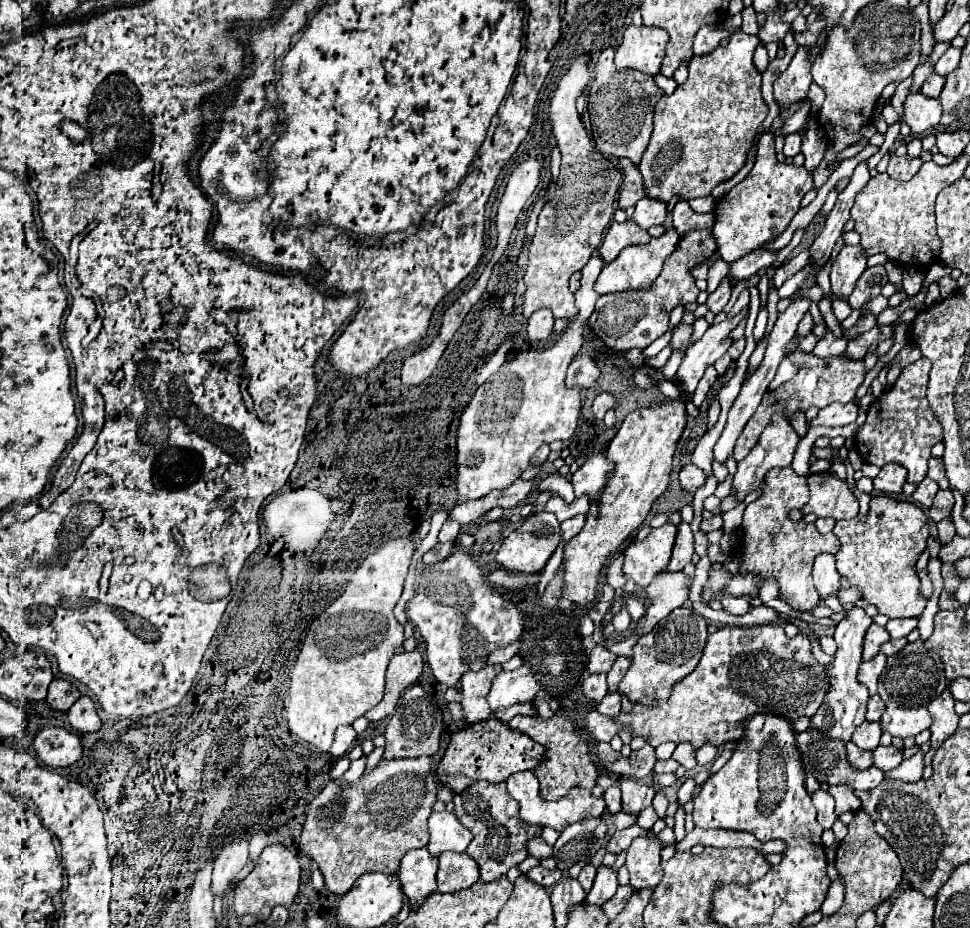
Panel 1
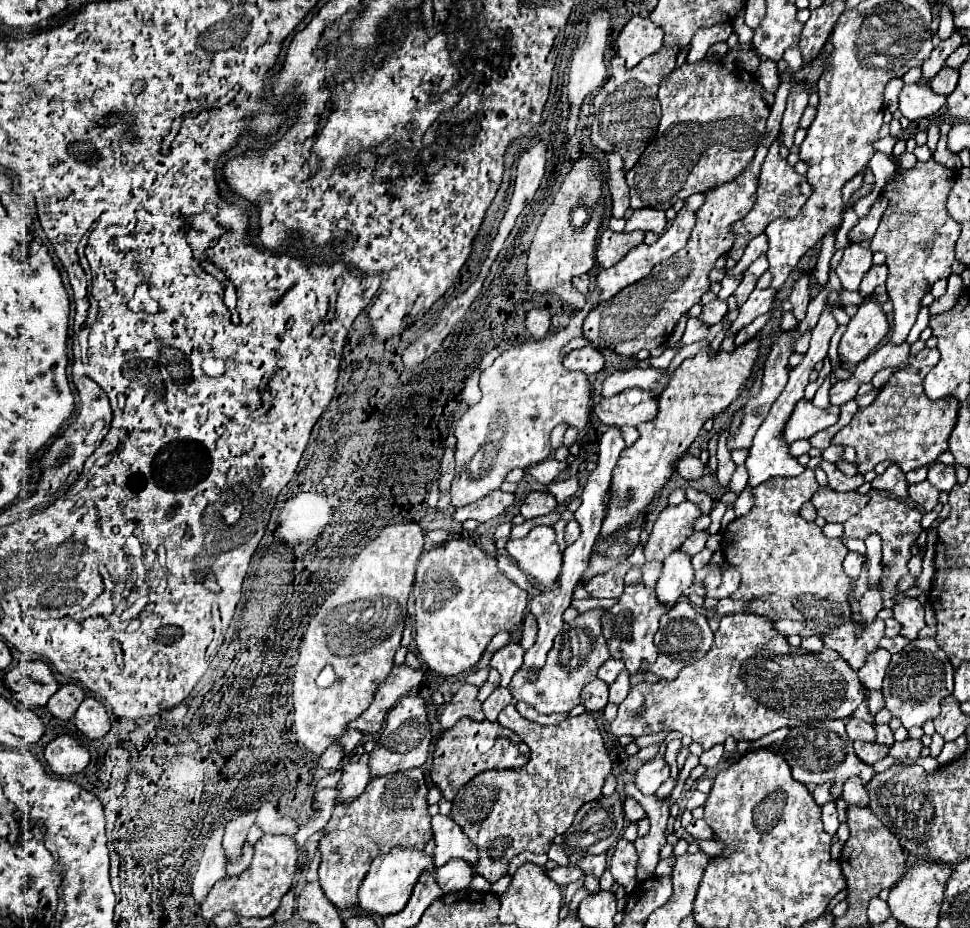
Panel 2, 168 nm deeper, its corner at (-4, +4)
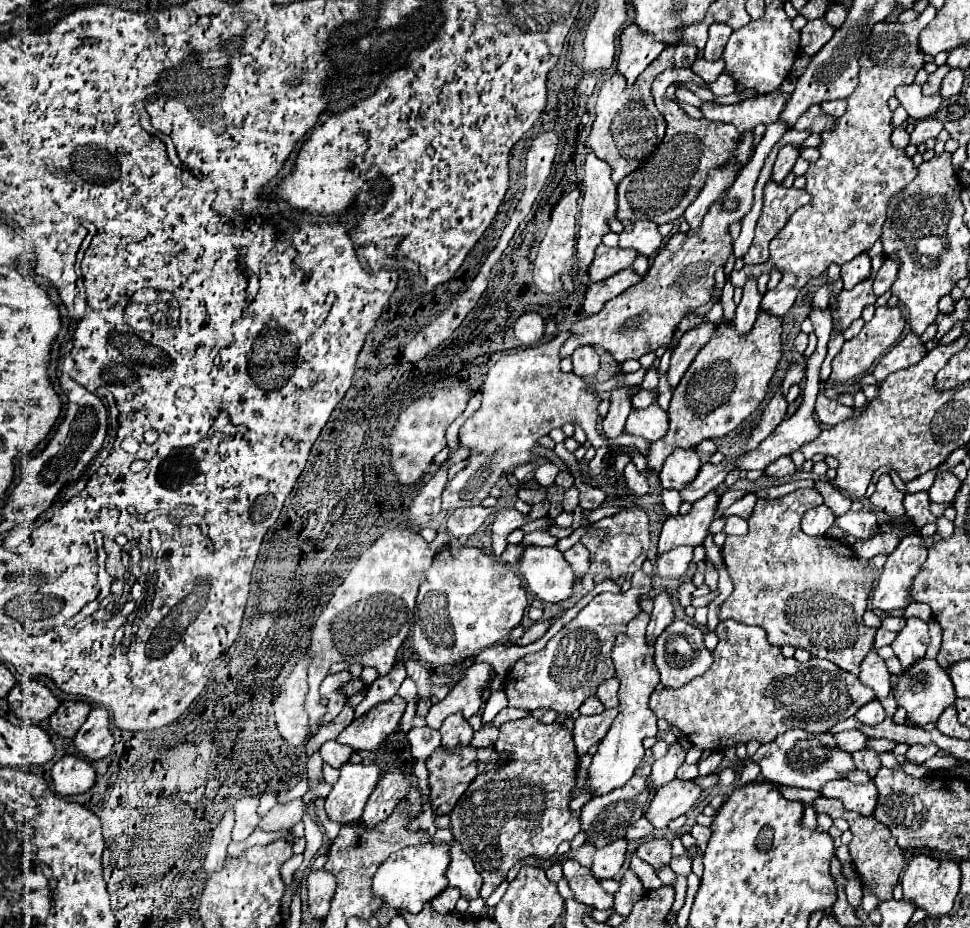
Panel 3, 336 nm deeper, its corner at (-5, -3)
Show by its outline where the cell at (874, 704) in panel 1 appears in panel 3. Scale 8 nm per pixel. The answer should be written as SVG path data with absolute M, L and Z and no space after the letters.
M872 700L868 704L864 704L856 714L856 720L860 720L862 724L878 724L884 720L884 708L880 704L880 700Z

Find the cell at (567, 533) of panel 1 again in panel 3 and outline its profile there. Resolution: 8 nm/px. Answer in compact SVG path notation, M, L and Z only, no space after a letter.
M580 542L574 544L570 550L566 550L566 552L564 552L564 558L570 562L570 566L574 568L574 574L576 574L578 578L582 578L582 576L588 572L588 568L590 568L588 550L586 550Z

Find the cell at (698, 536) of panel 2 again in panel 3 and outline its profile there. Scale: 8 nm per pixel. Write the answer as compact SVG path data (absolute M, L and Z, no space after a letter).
M672 548L672 552L664 552L656 560L656 572L660 578L680 578L692 560L694 548Z

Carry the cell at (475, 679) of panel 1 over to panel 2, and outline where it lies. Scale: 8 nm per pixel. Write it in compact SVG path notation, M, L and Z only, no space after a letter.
M467 683L467 685L463 685L463 687L455 693L451 705L447 705L445 711L443 711L443 715L439 717L439 723L441 723L443 729L451 729L451 727L453 727L459 719L463 719L463 717L471 717L471 719L475 719L475 721L483 721L483 719L485 719L483 709L481 709L483 703L477 699L479 689L481 689L481 687Z

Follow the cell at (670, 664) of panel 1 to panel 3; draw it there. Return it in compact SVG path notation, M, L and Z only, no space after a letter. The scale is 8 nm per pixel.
M674 620L664 630L664 636L660 636L660 640L656 640L654 662L656 662L658 674L660 674L660 684L664 684L666 688L680 688L710 668L712 652L706 650L700 628L696 628L684 620Z

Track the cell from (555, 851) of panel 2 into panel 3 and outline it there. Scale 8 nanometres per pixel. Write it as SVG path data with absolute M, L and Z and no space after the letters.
M568 860L568 862L564 862L562 864L562 868L564 868L564 876L570 880L570 878L574 878L574 876L588 876L590 874L590 870L588 868L584 868L584 866L580 866L578 862L574 862L574 860Z

